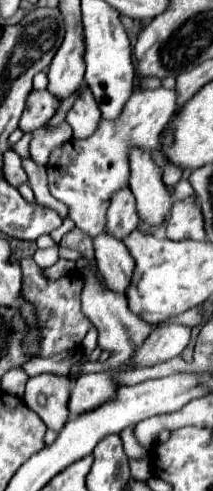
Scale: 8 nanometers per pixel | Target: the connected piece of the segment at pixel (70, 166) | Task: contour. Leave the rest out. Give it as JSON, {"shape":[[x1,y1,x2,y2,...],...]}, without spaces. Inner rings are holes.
{"shape":[[154,89,154,91,134,91,132,97,128,99,128,103,124,105,122,113,118,119,108,121,102,119,102,125,98,127,98,131,88,137,88,139,70,139,66,141,66,145,58,147,52,151,50,161,48,161,48,187,54,199,62,201,68,207,68,217,76,223,78,229,82,229,84,233,88,233,90,237,100,235,106,229,106,211,110,207,110,199,116,191,128,187,128,179,130,179,130,149,138,147,142,151,154,151,160,145,160,133,164,131,164,127,168,125,172,113,176,109,176,93,172,89]]}

